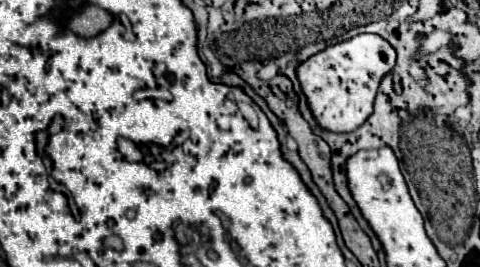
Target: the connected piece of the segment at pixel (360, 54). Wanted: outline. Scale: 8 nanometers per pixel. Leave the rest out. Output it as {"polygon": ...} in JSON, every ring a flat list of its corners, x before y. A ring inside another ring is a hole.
{"polygon":[[359,34,351,40,327,46,297,66,297,80,317,124,327,132,353,132,373,112,373,100,381,78,395,65,396,51,377,34]]}

